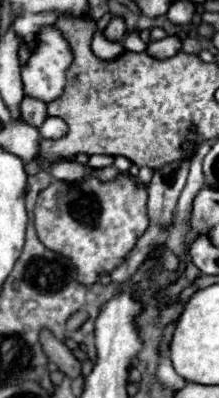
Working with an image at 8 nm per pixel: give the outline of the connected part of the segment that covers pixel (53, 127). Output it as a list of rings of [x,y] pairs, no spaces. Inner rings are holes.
[[[49,116],[49,118],[43,122],[43,126],[39,128],[39,132],[41,132],[43,138],[57,140],[57,138],[65,136],[65,132],[67,132],[67,124],[65,124],[61,118],[57,118],[57,116]]]

